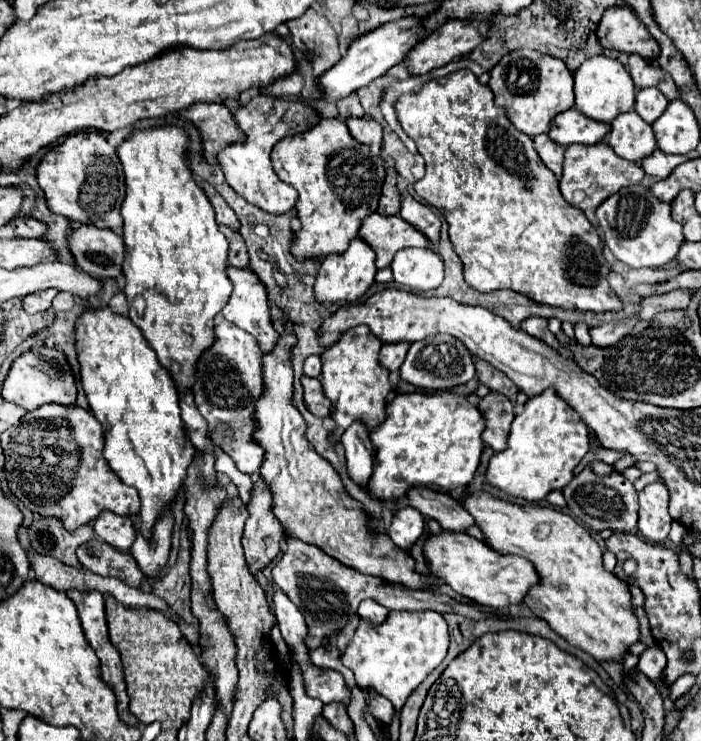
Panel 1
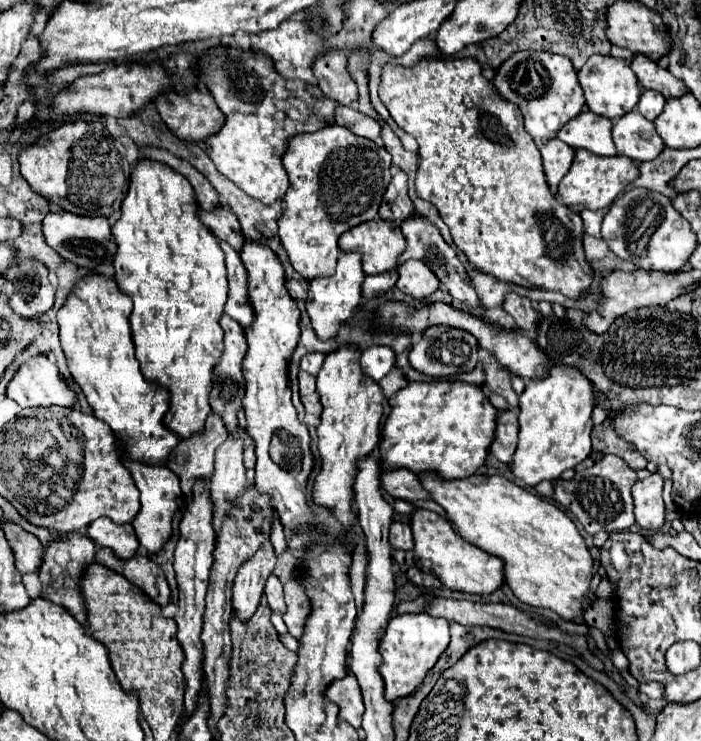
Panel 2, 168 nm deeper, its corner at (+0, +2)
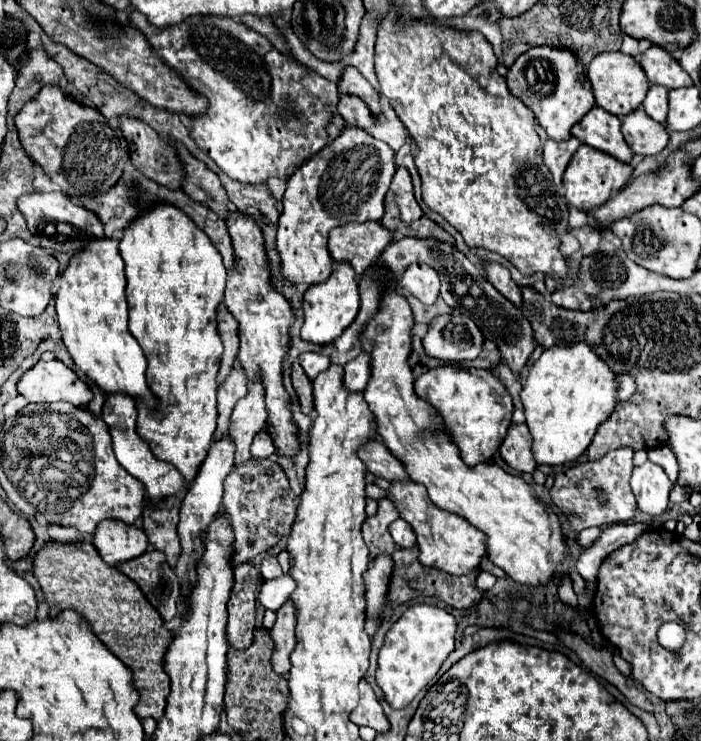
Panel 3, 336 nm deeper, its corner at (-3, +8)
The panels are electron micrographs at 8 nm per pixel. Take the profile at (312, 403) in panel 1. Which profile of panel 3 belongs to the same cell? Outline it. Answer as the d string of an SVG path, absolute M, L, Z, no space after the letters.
M293 363L293 373L291 373L291 381L293 381L293 389L299 397L299 405L301 405L301 411L305 415L309 415L313 411L313 387L311 387L311 381L305 377L305 371L301 369L299 363Z

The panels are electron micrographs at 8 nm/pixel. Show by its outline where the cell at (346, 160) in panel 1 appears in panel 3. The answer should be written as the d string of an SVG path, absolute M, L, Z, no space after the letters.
M345 127L343 133L333 143L329 143L315 157L297 167L297 171L287 181L287 191L283 195L283 213L279 217L279 229L275 241L281 259L281 275L293 285L317 285L327 281L333 271L333 259L329 257L327 251L329 231L349 221L357 223L379 221L383 217L383 197L389 189L393 173L395 173L393 149L359 127Z

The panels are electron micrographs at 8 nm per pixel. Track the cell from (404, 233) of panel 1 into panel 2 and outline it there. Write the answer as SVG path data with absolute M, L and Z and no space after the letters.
M374 219L346 231L338 239L338 247L342 251L362 253L362 265L366 275L374 275L396 269L398 257L406 249L406 239L400 225Z

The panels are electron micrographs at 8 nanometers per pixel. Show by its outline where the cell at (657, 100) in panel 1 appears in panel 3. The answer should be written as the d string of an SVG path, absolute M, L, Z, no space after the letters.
M651 85L643 101L643 109L647 111L647 115L659 123L665 123L665 117L667 117L667 93L669 91L663 89L661 85Z

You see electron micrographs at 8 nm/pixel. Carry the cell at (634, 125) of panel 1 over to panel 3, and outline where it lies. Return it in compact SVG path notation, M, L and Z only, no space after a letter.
M637 109L623 117L623 137L633 153L641 155L657 155L661 153L667 143L669 135L665 127L657 121L653 121L643 109Z

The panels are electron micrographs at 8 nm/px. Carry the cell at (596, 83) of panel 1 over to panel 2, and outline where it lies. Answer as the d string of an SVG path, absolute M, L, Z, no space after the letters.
M592 55L584 63L584 67L578 71L578 81L580 81L584 97L586 97L586 107L592 113L608 117L608 119L618 119L618 117L626 115L628 111L632 111L640 97L640 85L638 85L634 71L630 69L630 65L626 65L624 59L616 59L610 55L608 57Z

